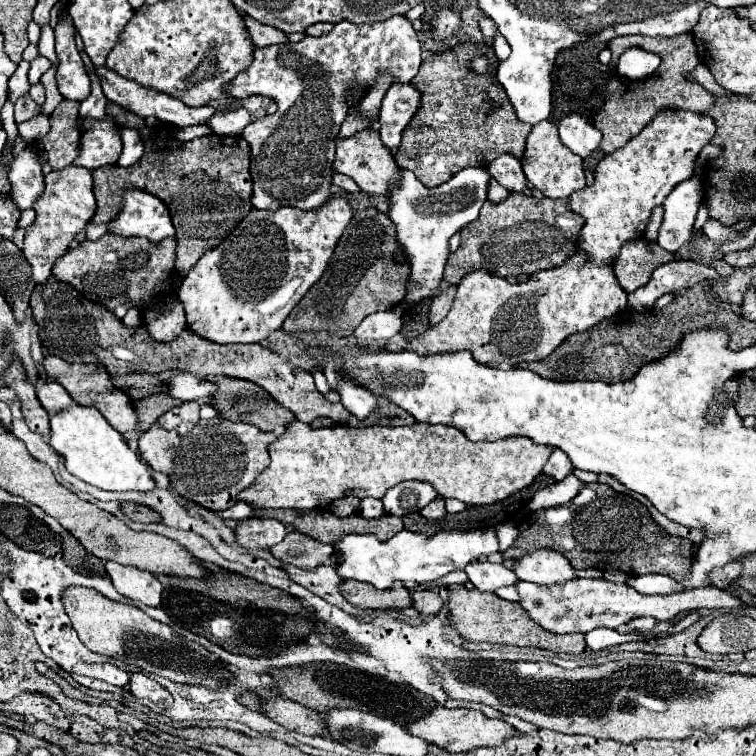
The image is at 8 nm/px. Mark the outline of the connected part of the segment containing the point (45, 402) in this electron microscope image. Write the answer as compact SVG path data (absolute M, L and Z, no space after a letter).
M48 379L48 381L40 383L40 385L36 385L36 395L38 395L42 407L50 415L54 415L56 411L68 409L74 403L74 399L66 393L66 389L60 387L60 383L54 383L54 379Z

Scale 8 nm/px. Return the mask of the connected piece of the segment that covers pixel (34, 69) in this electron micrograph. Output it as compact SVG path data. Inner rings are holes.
M38 55L32 63L30 63L30 71L28 71L28 79L30 79L30 85L36 85L38 81L40 81L40 77L48 71L52 67L52 63L46 59L46 57L42 57L42 55Z

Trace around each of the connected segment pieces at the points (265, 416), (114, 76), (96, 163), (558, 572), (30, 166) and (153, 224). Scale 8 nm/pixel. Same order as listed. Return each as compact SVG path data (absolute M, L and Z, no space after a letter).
M206 375L204 377L210 383L216 383L216 395L210 397L210 405L218 407L218 415L222 419L228 421L242 421L242 423L252 423L256 425L260 431L274 431L280 425L288 425L290 421L294 421L294 415L290 411L286 411L284 407L280 407L278 403L272 401L272 397L258 385L244 381L244 379L236 379L236 377L224 377L224 375Z
M96 67L96 73L98 73L100 81L102 81L104 95L106 95L112 103L116 103L116 105L128 109L130 113L136 113L138 117L150 117L150 115L154 115L154 117L158 117L160 121L168 123L168 125L174 125L174 127L188 127L188 125L206 123L206 121L214 115L214 109L208 107L208 105L204 105L204 107L186 107L180 99L174 99L174 97L170 97L170 95L166 95L166 93L158 93L158 91L154 91L154 89L142 87L142 85L138 85L136 81L124 79L124 77L120 77L118 73L114 73L114 71L106 69L106 67Z
M108 117L106 121L94 121L92 129L82 133L80 155L74 161L74 165L82 165L94 171L96 167L118 163L120 153L122 153L122 139L114 119Z
M540 549L524 555L516 561L514 573L522 581L532 581L538 585L554 585L574 579L574 569L568 559L552 549Z
M18 135L12 149L12 161L6 163L6 175L10 181L10 197L14 205L24 211L30 209L34 199L44 191L42 161L38 155L28 155L28 143Z
M130 189L124 193L124 207L114 221L108 223L110 233L122 237L146 237L154 243L174 237L174 225L166 205L150 193Z

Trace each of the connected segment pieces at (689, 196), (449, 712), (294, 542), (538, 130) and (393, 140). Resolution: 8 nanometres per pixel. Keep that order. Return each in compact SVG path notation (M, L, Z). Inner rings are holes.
M690 177L674 187L664 201L664 221L656 243L672 254L690 241L696 213L704 197L704 187L698 177Z
M434 707L414 723L408 723L408 731L420 739L426 739L426 743L432 743L450 753L470 751L474 747L498 747L506 737L514 735L514 729L502 719L488 719L480 711L462 709L462 707L460 709Z
M292 529L270 551L280 561L292 563L302 569L314 569L332 557L334 547L330 547L330 543L320 543L320 541L306 537L304 533Z
M542 121L532 127L526 139L522 169L528 183L538 191L542 191L544 197L550 197L550 199L568 199L574 191L580 191L586 187L582 157L572 153L566 145L562 145L558 137L558 127L552 121Z
M394 83L380 107L380 139L384 147L396 155L402 139L402 131L412 121L420 107L420 91L410 83Z

